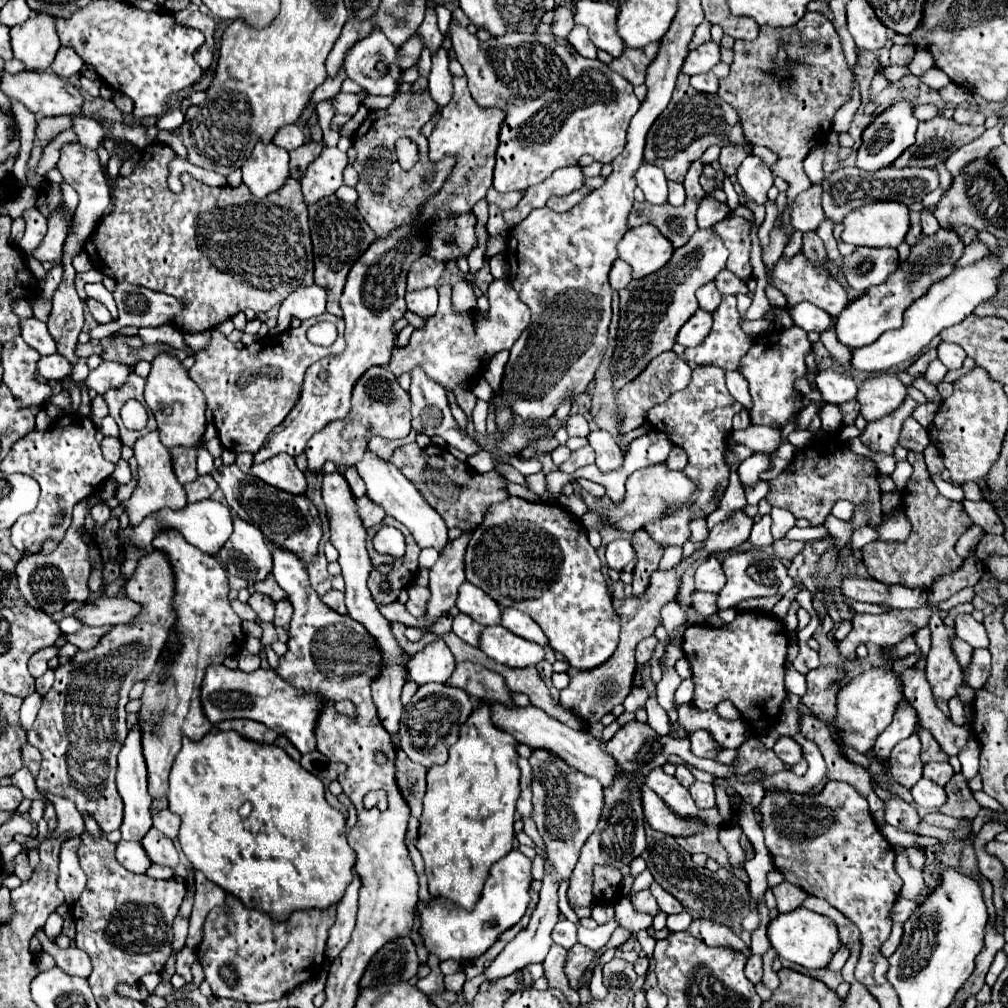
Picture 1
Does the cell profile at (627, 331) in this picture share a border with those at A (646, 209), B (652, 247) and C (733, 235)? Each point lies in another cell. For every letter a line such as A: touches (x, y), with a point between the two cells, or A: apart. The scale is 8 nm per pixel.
A: touches (688, 240)
B: touches (656, 270)
C: touches (723, 244)

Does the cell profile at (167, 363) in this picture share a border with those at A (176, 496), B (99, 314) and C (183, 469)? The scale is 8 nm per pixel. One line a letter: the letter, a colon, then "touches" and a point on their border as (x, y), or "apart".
A: touches (161, 441)
B: apart
C: touches (182, 446)

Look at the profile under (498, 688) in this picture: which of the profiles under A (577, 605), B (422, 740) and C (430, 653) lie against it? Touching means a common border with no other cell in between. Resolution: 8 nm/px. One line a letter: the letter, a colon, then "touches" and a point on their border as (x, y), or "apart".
A: apart
B: touches (460, 689)
C: touches (451, 673)

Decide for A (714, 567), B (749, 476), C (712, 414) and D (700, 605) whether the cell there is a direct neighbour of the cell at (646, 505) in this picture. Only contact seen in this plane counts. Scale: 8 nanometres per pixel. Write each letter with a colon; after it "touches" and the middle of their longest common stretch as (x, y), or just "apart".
A: apart
B: apart
C: touches (664, 516)
D: apart

